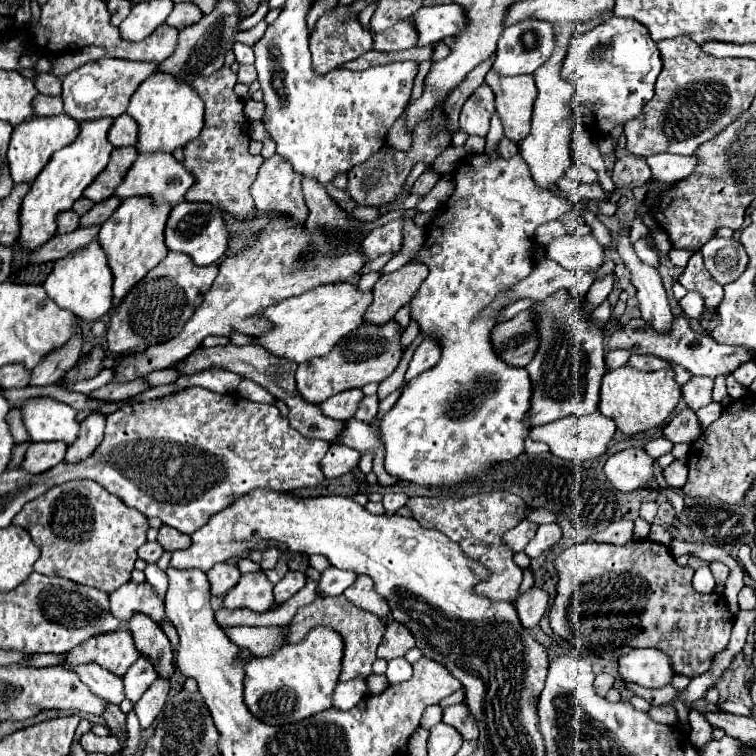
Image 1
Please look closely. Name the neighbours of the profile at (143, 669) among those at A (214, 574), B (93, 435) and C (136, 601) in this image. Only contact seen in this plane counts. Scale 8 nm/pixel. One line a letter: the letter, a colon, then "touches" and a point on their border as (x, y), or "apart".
A: apart
B: apart
C: apart

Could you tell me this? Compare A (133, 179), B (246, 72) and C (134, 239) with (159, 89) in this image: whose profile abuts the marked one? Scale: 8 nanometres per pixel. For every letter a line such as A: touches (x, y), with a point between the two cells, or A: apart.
A: touches (155, 151)
B: apart
C: apart

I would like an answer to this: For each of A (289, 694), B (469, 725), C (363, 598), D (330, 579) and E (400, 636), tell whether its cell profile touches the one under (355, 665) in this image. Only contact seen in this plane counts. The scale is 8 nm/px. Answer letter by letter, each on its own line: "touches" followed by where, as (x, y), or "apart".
A: touches (333, 631)
B: apart
C: touches (362, 607)
D: touches (330, 596)
E: touches (380, 641)

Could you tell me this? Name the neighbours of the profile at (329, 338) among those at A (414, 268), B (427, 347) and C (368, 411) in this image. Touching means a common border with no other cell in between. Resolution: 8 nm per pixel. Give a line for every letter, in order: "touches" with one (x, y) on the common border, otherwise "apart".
A: touches (367, 306)
B: apart
C: apart

